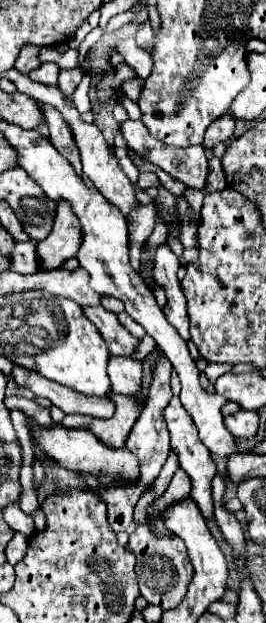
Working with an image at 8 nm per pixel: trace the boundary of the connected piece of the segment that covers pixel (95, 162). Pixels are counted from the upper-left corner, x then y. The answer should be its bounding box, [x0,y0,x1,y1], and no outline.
[22,83,138,215]

